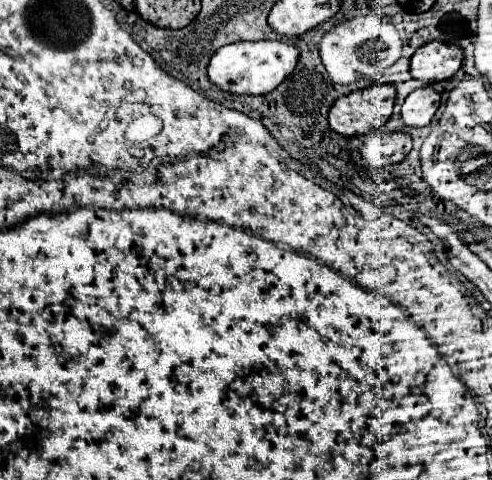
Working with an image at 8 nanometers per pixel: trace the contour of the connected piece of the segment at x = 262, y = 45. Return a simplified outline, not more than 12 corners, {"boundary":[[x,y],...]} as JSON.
{"boundary":[[285,41],[219,49],[209,79],[237,95],[273,91],[297,65]]}

